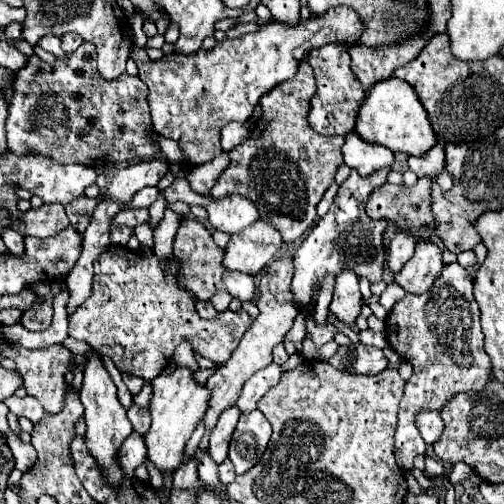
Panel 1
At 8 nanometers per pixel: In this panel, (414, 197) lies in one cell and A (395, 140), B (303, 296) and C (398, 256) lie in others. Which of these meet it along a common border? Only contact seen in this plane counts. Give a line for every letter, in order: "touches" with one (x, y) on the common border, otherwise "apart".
A: apart
B: touches (366, 204)
C: touches (409, 235)

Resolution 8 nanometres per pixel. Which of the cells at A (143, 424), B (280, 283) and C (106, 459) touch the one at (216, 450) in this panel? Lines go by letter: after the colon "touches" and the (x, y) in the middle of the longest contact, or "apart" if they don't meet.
A: apart
B: touches (216, 424)
C: apart

